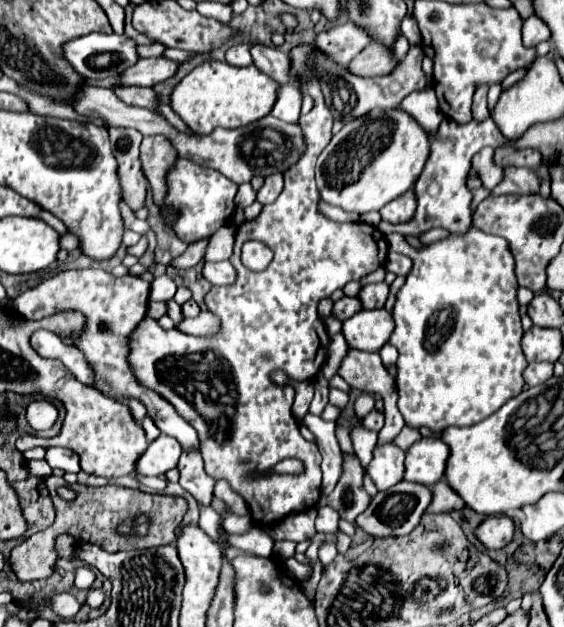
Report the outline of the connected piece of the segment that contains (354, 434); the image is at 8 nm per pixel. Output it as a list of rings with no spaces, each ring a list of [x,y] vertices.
[[[355,417],[353,429],[351,429],[351,439],[353,439],[355,455],[359,457],[363,467],[367,467],[367,463],[371,463],[371,459],[373,459],[373,449],[377,443],[377,431],[367,431],[359,423],[361,423],[361,419]]]

